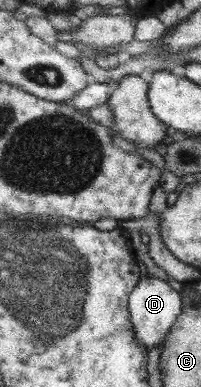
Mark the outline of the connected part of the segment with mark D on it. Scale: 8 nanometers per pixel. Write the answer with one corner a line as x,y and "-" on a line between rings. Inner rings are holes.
154,276
144,277
130,295
130,311
132,325
136,331
136,341
144,345
146,351
161,345
170,332
172,323
176,321
182,311
180,292
174,291
166,280
154,279

